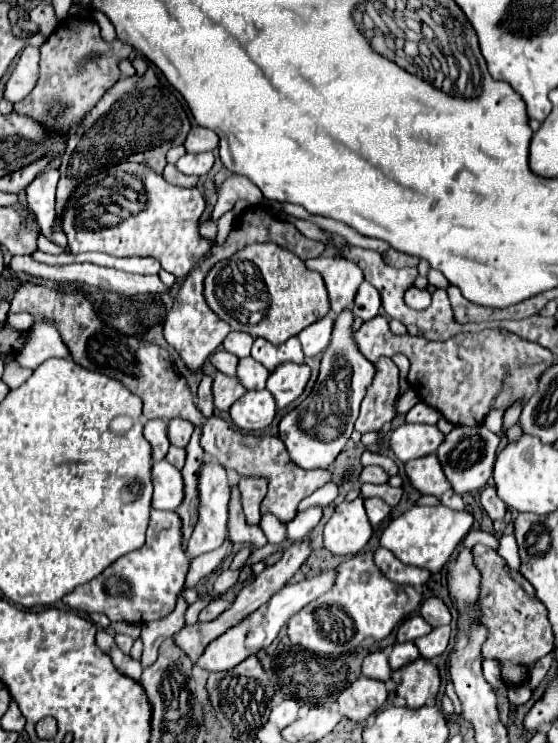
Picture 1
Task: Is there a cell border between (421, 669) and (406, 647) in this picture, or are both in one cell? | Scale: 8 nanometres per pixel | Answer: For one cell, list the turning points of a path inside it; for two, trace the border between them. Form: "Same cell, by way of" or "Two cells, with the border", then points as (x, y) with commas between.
Two cells, with the border (392, 671), (400, 670), (403, 666), (406, 666), (407, 664), (414, 662), (415, 660), (417, 660), (417, 658), (420, 657)

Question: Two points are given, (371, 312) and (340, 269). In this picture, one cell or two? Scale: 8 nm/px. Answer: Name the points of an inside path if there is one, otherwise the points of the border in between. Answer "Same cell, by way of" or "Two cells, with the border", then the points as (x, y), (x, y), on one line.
Two cells, with the border (350, 309), (353, 307), (353, 302), (355, 296), (357, 295), (357, 290), (359, 289), (359, 286), (361, 286), (361, 284), (365, 280)

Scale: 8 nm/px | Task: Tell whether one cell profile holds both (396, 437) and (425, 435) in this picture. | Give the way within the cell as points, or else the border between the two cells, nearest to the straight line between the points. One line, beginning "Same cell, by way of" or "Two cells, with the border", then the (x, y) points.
Same cell, by way of (410, 430)

